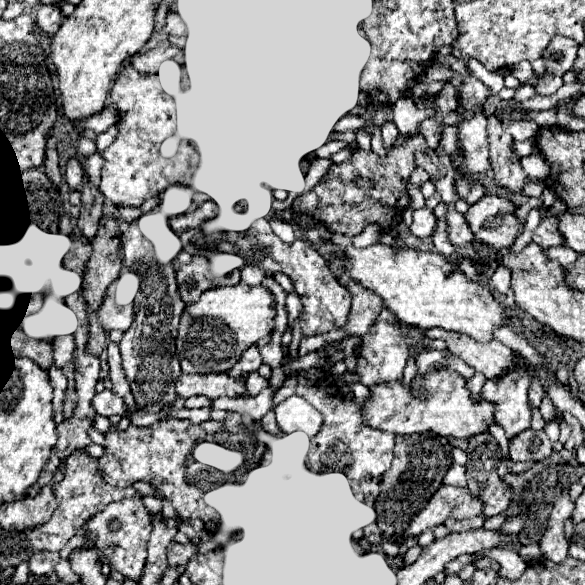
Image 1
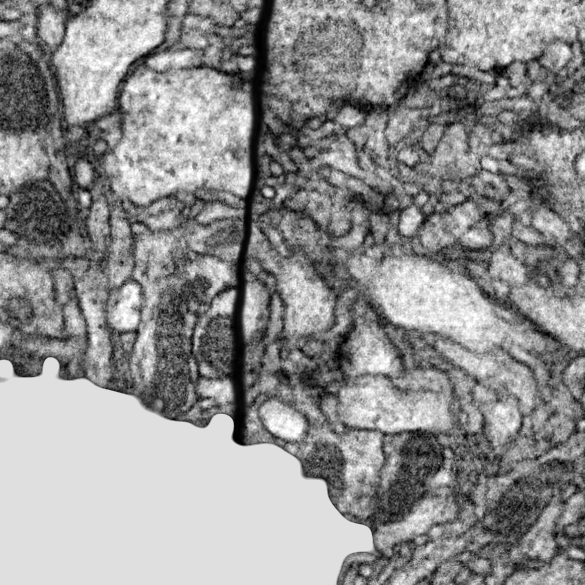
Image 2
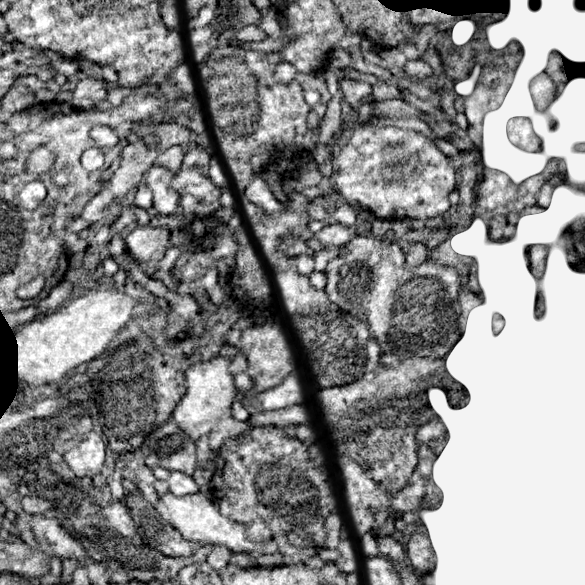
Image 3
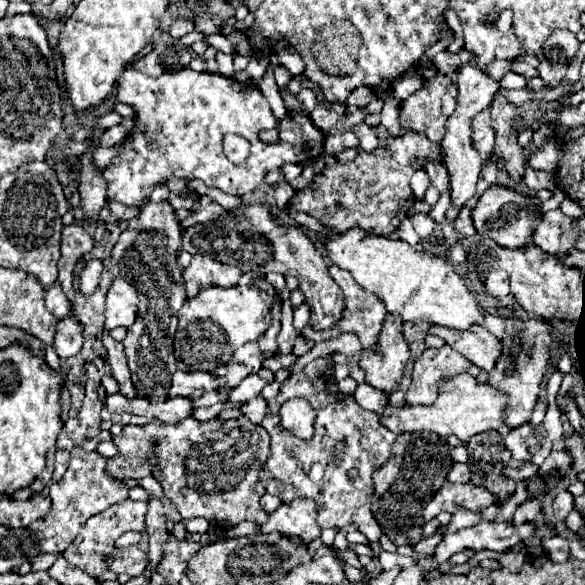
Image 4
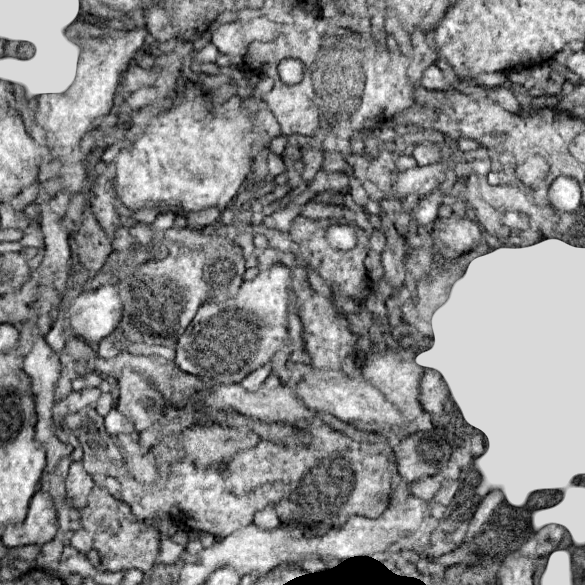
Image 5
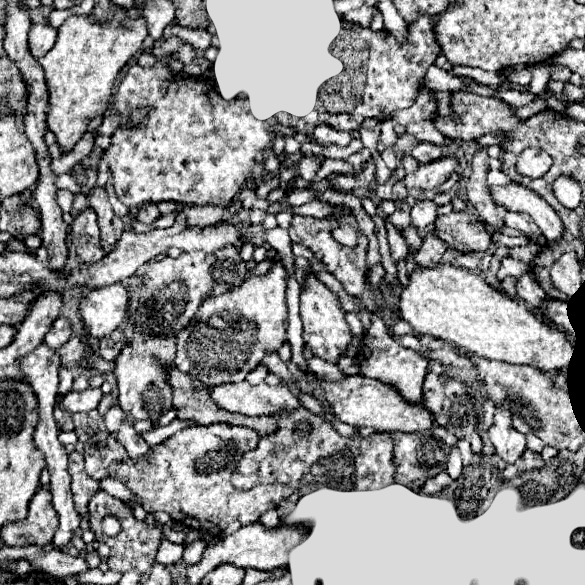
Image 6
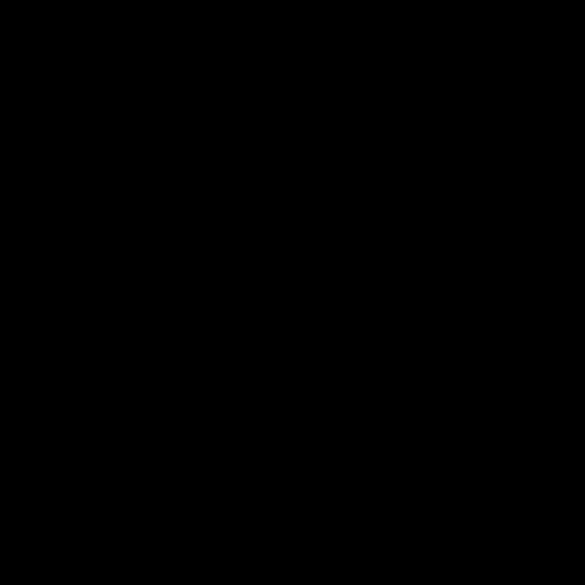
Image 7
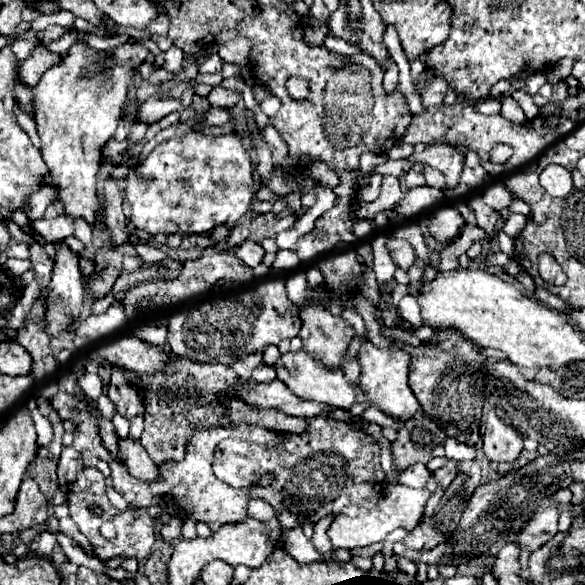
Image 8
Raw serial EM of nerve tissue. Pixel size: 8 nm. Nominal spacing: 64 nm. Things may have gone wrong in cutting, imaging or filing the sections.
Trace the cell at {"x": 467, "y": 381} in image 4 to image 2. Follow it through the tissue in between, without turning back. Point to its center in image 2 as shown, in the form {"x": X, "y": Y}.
{"x": 420, "y": 401}

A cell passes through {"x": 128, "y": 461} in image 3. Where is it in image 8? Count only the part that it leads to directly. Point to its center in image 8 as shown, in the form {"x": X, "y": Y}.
{"x": 449, "y": 472}

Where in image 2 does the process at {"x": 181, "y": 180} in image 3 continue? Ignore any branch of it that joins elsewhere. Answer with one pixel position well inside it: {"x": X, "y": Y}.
{"x": 450, "y": 160}

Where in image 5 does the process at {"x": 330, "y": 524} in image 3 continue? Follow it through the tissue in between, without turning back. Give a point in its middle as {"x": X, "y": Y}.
{"x": 267, "y": 518}

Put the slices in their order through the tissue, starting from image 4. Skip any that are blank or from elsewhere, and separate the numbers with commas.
4, 1, 2, 6, 5, 8, 3

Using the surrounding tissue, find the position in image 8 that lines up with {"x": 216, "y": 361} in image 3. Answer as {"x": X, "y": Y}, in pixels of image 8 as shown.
{"x": 376, "y": 353}

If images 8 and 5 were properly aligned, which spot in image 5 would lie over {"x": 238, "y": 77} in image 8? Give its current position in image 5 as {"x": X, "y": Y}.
{"x": 231, "y": 64}

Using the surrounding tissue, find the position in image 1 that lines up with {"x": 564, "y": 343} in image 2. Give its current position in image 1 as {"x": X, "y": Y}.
{"x": 570, "y": 343}

